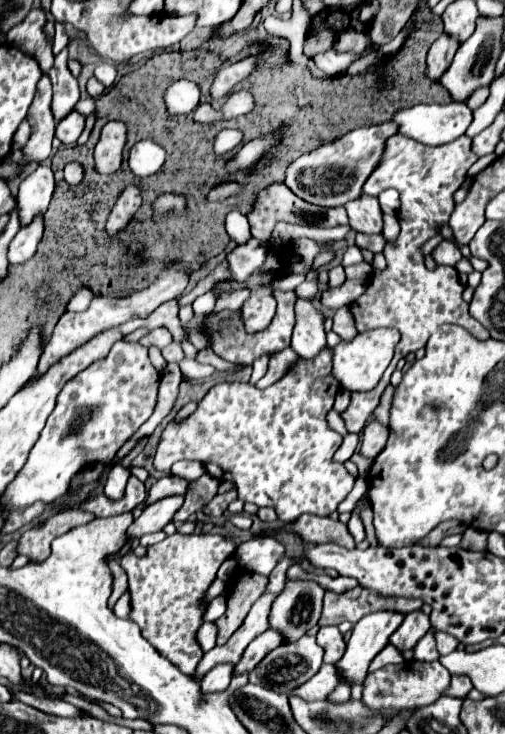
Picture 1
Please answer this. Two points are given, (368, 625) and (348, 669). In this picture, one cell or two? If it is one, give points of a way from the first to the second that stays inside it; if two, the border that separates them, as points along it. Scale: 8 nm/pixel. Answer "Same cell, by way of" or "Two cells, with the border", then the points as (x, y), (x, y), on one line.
Same cell, by way of (357, 647)

